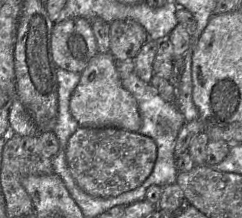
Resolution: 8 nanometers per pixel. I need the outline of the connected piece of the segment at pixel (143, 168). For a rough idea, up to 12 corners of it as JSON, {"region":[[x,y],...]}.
{"region":[[79,127],[64,156],[95,197],[139,187],[157,159],[152,138]]}

